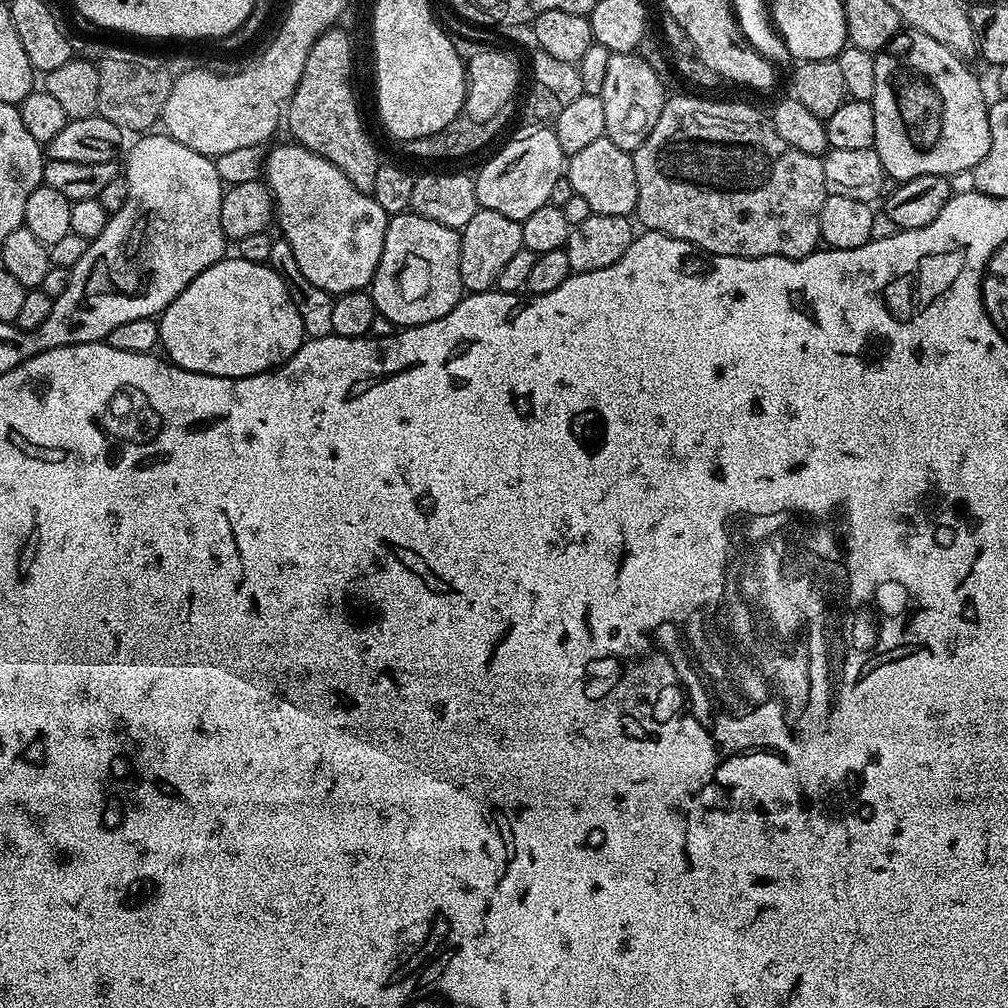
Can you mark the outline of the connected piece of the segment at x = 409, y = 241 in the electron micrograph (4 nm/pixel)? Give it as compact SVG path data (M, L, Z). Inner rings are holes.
M411 210L391 217L382 246L382 258L378 262L378 270L372 279L370 291L376 303L377 313L401 329L434 322L450 314L450 310L454 310L465 291L460 277L460 232L438 222L430 222L430 218L422 218Z

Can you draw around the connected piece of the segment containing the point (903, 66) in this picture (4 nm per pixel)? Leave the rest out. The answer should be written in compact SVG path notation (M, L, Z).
M902 30L892 41L884 47L881 52L875 53L876 61L874 62L874 94L871 98L871 106L874 110L874 147L878 158L882 158L882 166L885 173L901 182L910 178L919 176L946 176L955 177L955 172L971 173L973 168L986 158L986 150L993 148L993 142L990 138L990 107L984 101L984 92L980 89L980 80L967 68L965 61L951 52L942 42L934 42L930 34L922 34L915 30Z

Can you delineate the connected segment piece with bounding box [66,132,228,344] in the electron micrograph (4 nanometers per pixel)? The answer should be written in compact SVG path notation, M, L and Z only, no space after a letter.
M161 133L160 136L148 136L152 134L144 134L132 144L132 149L128 152L128 161L125 162L124 168L122 164L122 175L126 182L126 202L122 206L122 210L111 213L108 218L106 230L102 230L102 234L98 234L96 240L91 241L86 250L86 254L82 254L81 260L70 269L72 277L68 283L68 291L66 293L66 301L68 300L68 336L66 336L69 344L94 344L97 342L107 341L110 330L122 326L122 322L134 322L134 318L153 318L159 317L164 308L170 304L202 272L209 266L214 265L220 259L225 257L224 252L228 246L228 239L222 230L221 208L222 198L224 197L224 183L218 174L215 161L206 155L198 154L196 150L183 146L176 139L172 139L167 133Z

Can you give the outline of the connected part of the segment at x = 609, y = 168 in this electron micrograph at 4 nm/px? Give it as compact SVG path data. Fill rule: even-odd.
M607 136L590 142L578 154L567 157L566 179L570 182L575 195L586 198L594 214L618 214L631 217L638 202L638 178L634 174L632 153L614 146Z

